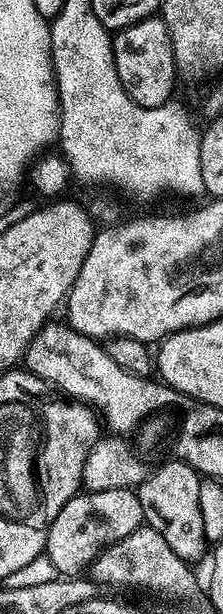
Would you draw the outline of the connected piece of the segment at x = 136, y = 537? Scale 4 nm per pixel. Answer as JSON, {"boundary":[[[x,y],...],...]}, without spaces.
{"boundary":[[[141,525],[128,536],[104,547],[90,564],[90,578],[94,582],[104,583],[109,589],[137,587],[140,591],[157,591],[160,595],[192,595],[196,591],[196,575],[188,567],[191,567],[189,560],[180,559],[178,553],[174,553],[174,549],[166,545],[166,537],[162,537],[160,531]]]}

